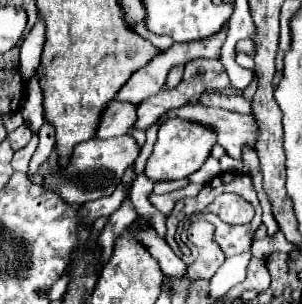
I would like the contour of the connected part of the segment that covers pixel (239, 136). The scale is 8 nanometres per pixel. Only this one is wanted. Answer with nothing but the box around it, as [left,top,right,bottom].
[157,104,257,158]

